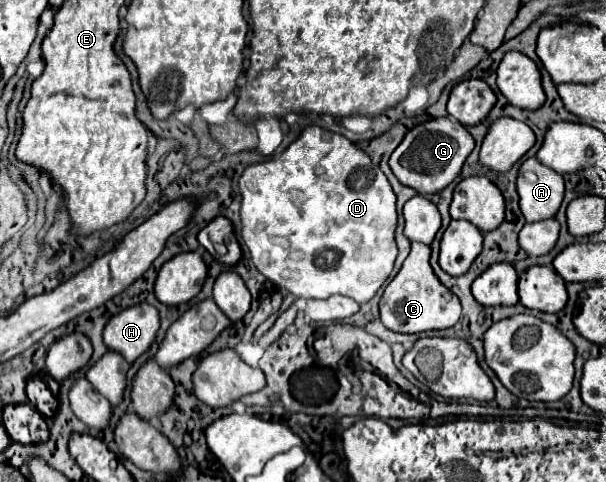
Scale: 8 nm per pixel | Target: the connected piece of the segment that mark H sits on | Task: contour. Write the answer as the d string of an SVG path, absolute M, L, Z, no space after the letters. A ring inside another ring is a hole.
M138 304L110 318L104 328L104 344L108 350L122 354L126 362L132 364L150 348L158 328L158 310L150 304Z

